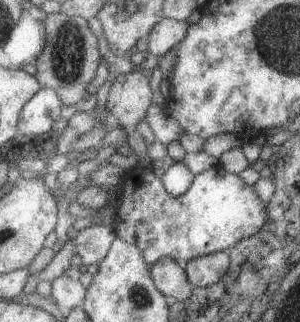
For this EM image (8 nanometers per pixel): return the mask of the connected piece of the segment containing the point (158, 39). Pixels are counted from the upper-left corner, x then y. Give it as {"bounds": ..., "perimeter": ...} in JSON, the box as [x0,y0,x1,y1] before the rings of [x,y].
{"bounds":[147,16,190,59],"perimeter":[[[164,16],[163,20],[158,22],[151,31],[147,52],[161,59],[177,43],[187,38],[189,27],[190,24],[185,21],[178,21]]]}

